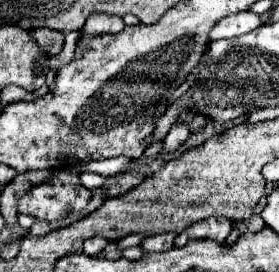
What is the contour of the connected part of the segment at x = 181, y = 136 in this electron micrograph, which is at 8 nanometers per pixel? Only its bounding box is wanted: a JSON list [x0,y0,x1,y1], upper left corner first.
[163,124,189,152]

